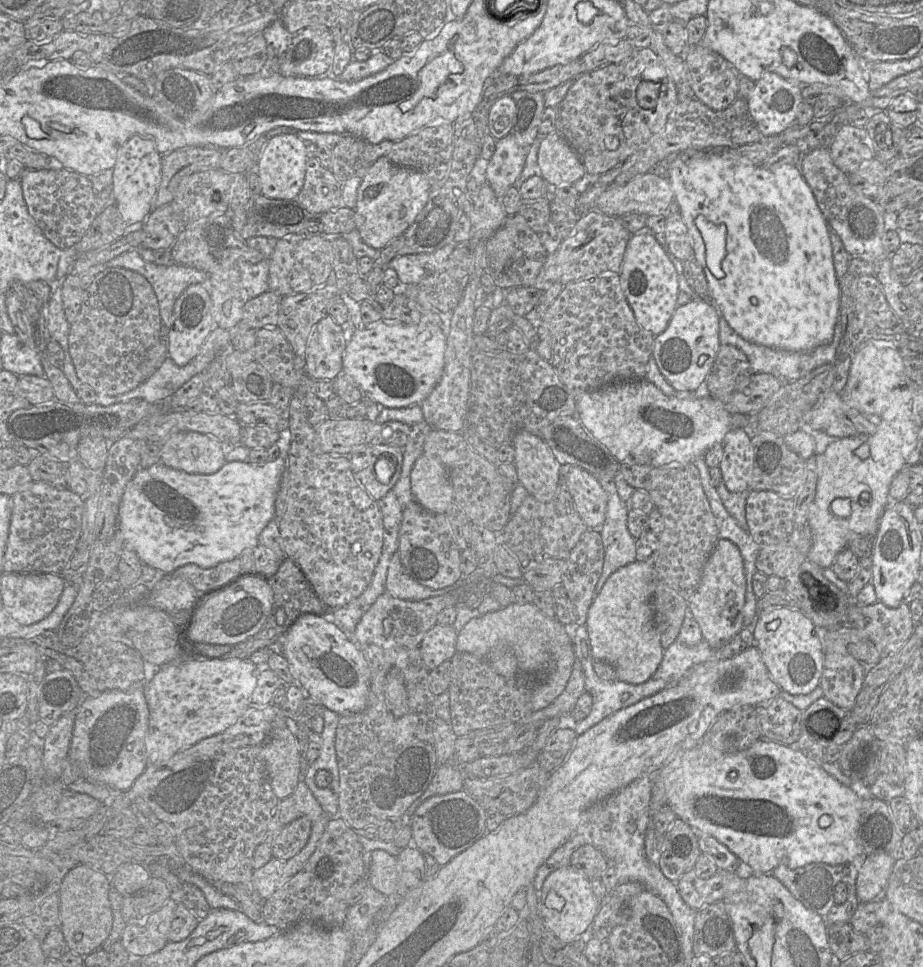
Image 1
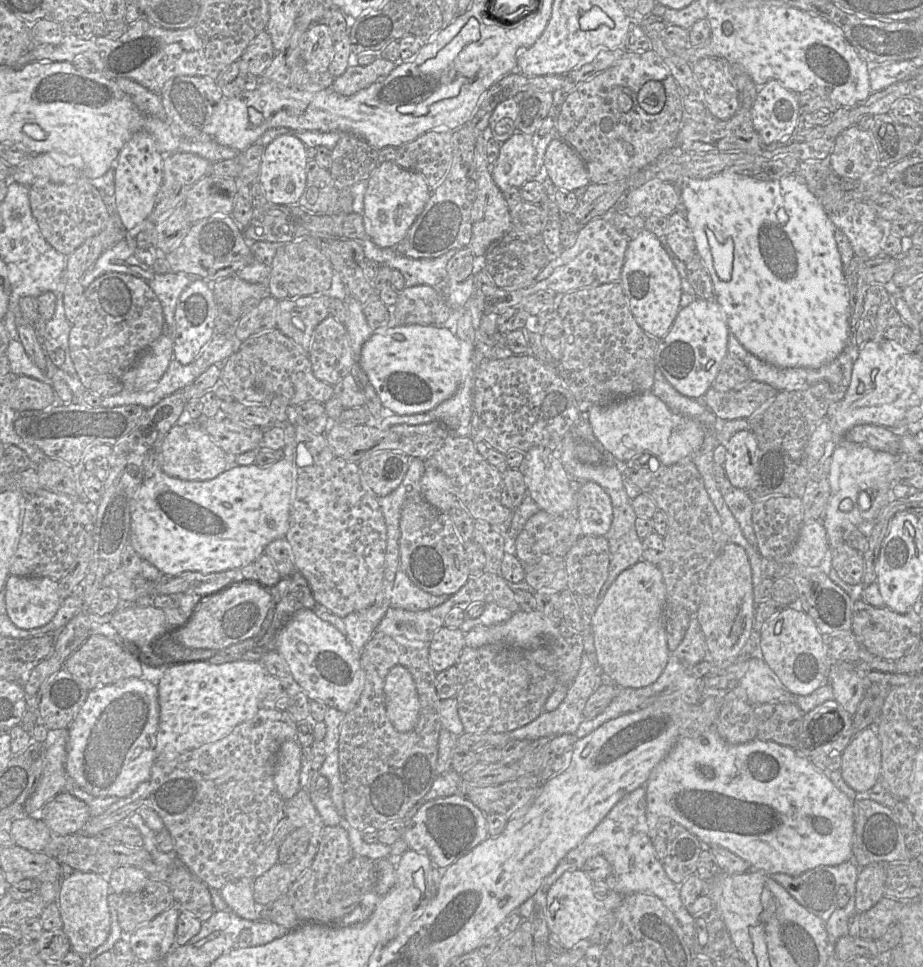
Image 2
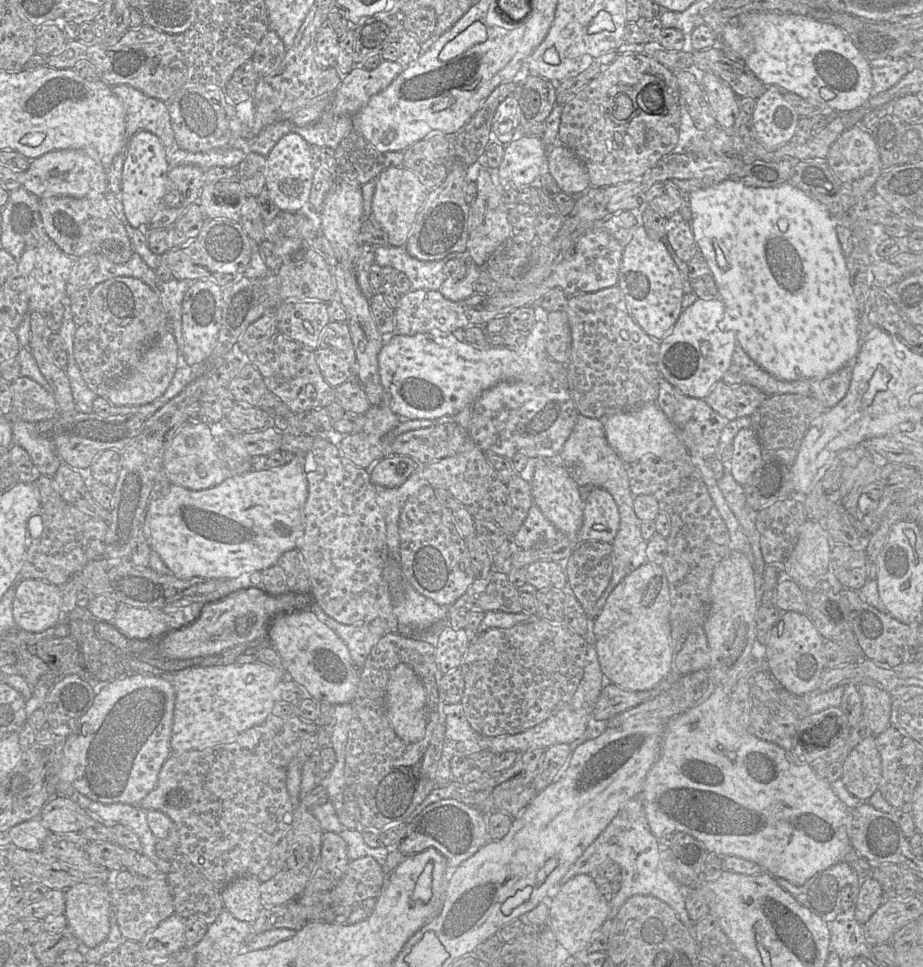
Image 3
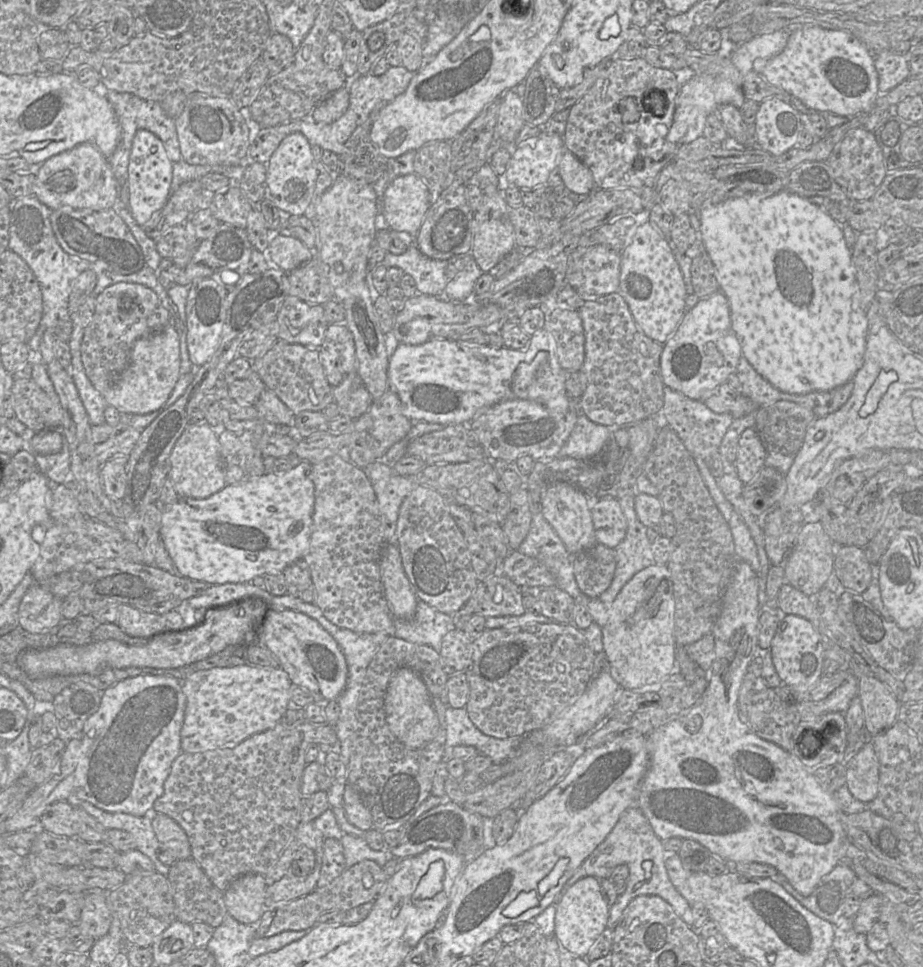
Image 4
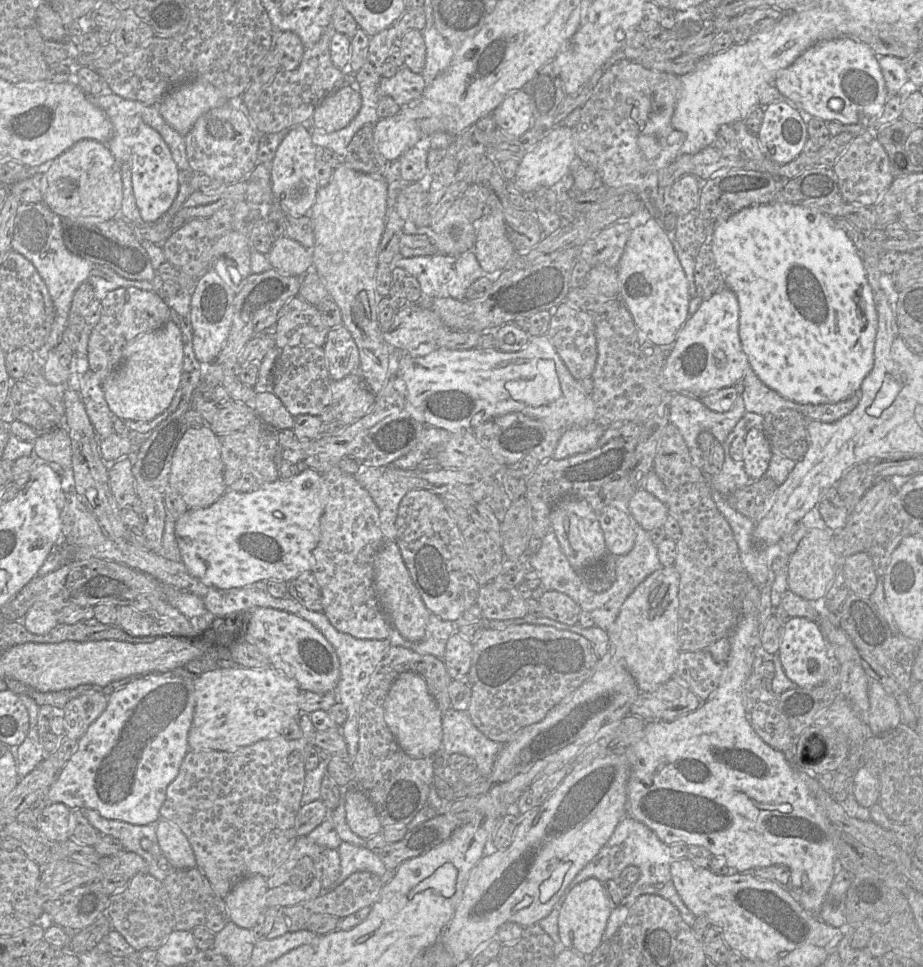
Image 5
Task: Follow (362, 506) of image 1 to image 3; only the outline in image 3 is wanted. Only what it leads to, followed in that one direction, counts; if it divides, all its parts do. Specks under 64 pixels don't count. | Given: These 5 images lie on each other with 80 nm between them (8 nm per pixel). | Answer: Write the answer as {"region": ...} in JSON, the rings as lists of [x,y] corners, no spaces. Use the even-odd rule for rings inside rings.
{"region":[[[315,438],[310,450],[294,453],[304,468],[308,495],[304,506],[304,530],[296,548],[307,566],[313,601],[330,617],[342,624],[362,624],[384,619],[389,633],[398,631],[393,613],[394,596],[387,582],[388,550],[386,527],[376,503],[369,471],[357,467],[325,438]]]}

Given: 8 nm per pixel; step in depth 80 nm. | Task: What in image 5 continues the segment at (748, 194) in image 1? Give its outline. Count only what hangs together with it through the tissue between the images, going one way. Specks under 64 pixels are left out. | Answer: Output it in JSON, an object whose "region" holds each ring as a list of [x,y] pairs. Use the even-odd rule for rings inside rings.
{"region":[[[770,202],[742,209],[716,225],[711,235],[712,251],[725,285],[736,295],[739,305],[739,337],[750,367],[760,380],[780,395],[800,404],[836,403],[860,391],[864,378],[874,365],[874,345],[878,314],[872,291],[858,249],[834,219],[816,209],[789,203]]]}

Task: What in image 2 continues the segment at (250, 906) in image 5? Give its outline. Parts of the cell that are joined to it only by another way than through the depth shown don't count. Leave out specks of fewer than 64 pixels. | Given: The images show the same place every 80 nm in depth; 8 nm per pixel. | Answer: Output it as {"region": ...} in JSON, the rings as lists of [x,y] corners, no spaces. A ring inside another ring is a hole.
{"region":[[[242,878],[226,883],[219,891],[228,907],[238,916],[257,921],[262,918],[262,908],[259,908],[254,898],[254,878]]]}

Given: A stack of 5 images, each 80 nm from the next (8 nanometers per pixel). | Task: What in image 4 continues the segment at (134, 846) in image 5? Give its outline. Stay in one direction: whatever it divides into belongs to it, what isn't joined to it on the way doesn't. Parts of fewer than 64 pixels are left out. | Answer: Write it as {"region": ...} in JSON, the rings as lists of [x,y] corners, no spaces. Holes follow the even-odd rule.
{"region":[[[68,798],[67,802],[75,808],[86,811],[106,829],[120,829],[129,832],[135,840],[136,849],[152,861],[156,872],[167,877],[169,867],[161,863],[157,857],[160,843],[152,828],[152,818],[157,812],[148,812],[144,816],[134,816],[122,812],[108,812],[78,798]]]}

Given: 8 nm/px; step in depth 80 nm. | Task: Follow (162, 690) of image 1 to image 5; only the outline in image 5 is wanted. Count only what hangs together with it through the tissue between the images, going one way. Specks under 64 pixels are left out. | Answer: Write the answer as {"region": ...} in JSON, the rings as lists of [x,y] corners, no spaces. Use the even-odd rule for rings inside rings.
{"region":[[[271,665],[260,668],[217,668],[194,679],[195,708],[188,734],[190,751],[234,752],[259,740],[280,735],[300,714],[298,684]]]}

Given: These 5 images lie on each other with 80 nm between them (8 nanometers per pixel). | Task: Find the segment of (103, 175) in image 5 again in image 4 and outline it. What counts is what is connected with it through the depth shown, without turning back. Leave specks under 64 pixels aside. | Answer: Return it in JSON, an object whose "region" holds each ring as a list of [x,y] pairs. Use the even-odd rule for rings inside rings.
{"region":[[[82,143],[43,162],[35,175],[33,196],[51,210],[61,208],[106,210],[119,199],[119,186],[109,159],[92,143]]]}

